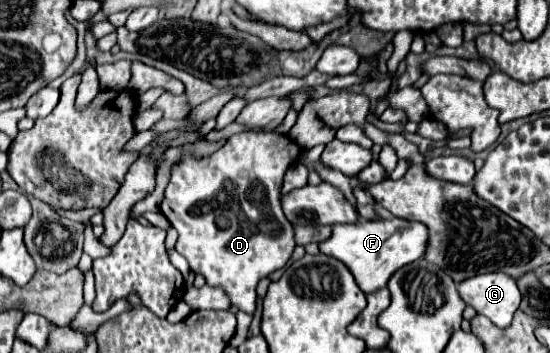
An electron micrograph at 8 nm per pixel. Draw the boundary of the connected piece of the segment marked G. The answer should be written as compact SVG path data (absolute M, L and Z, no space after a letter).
M489 272L467 278L457 284L457 290L465 304L473 306L477 314L491 318L491 322L495 322L499 328L511 324L513 314L521 304L517 282L503 272Z

